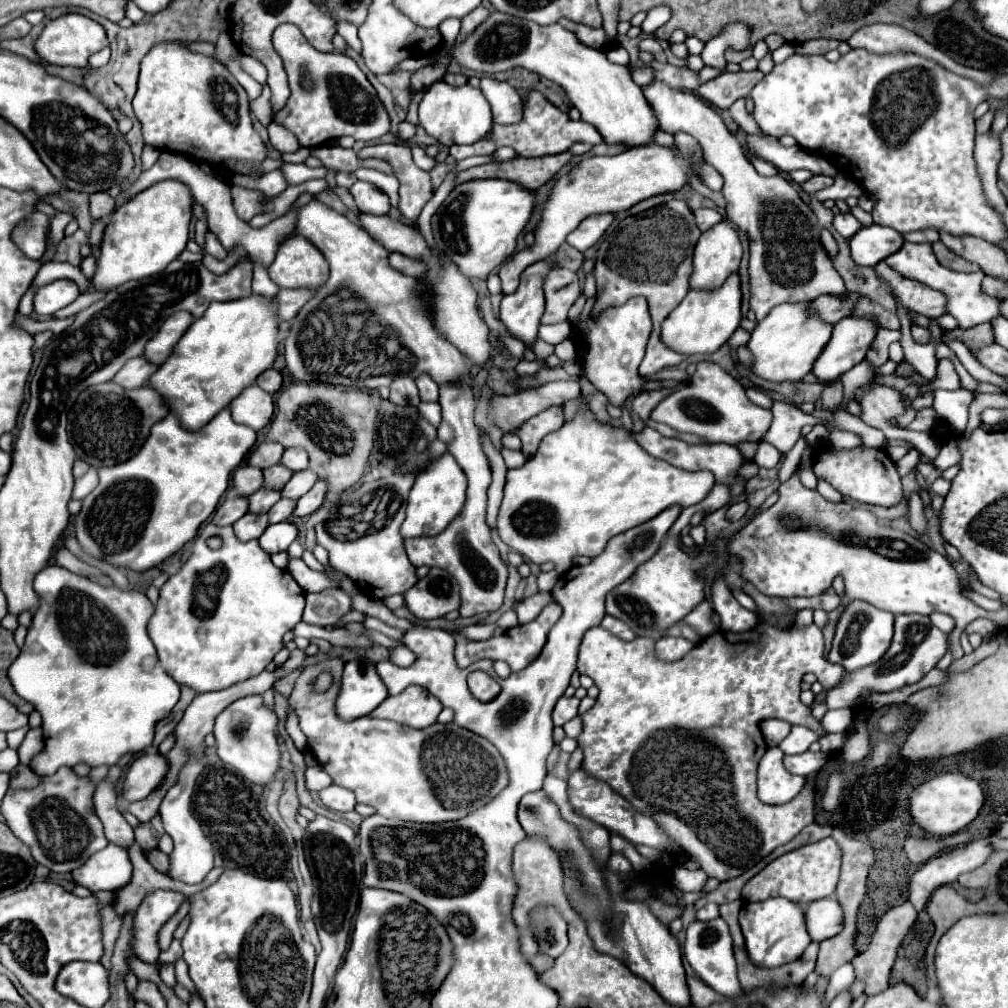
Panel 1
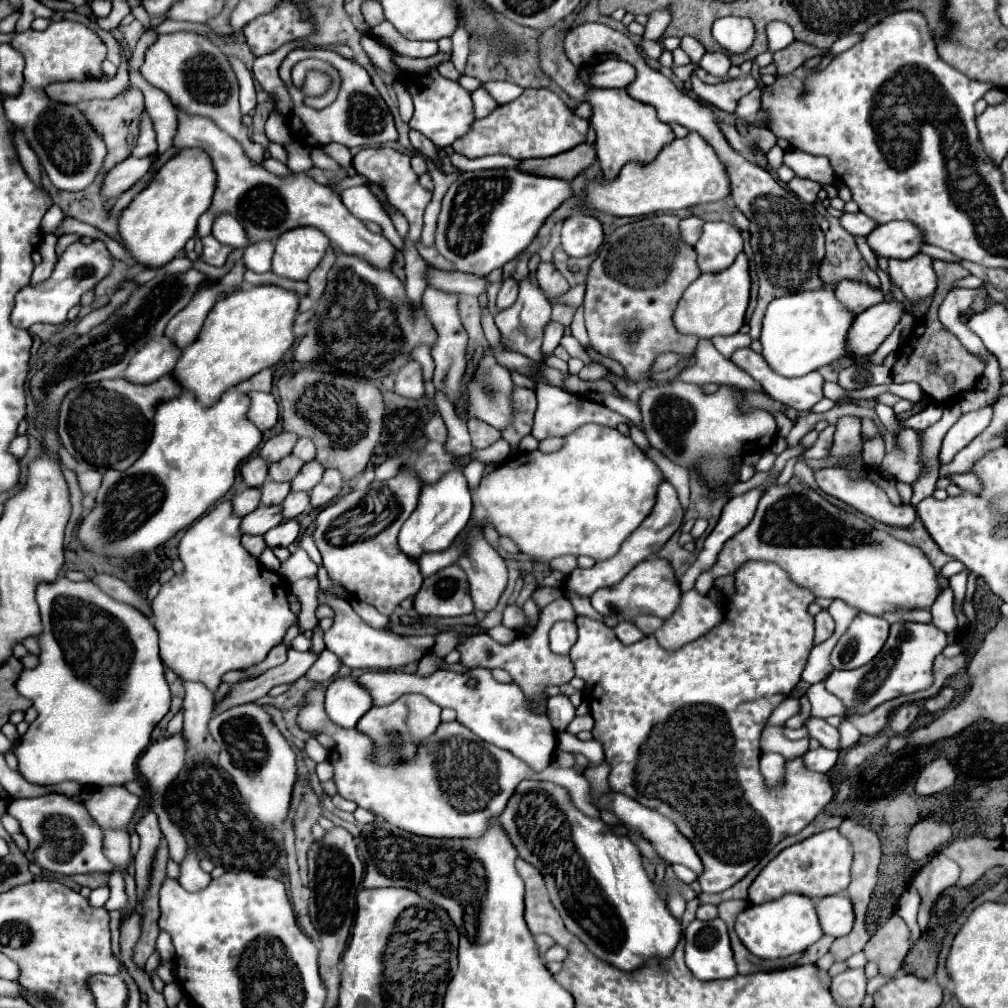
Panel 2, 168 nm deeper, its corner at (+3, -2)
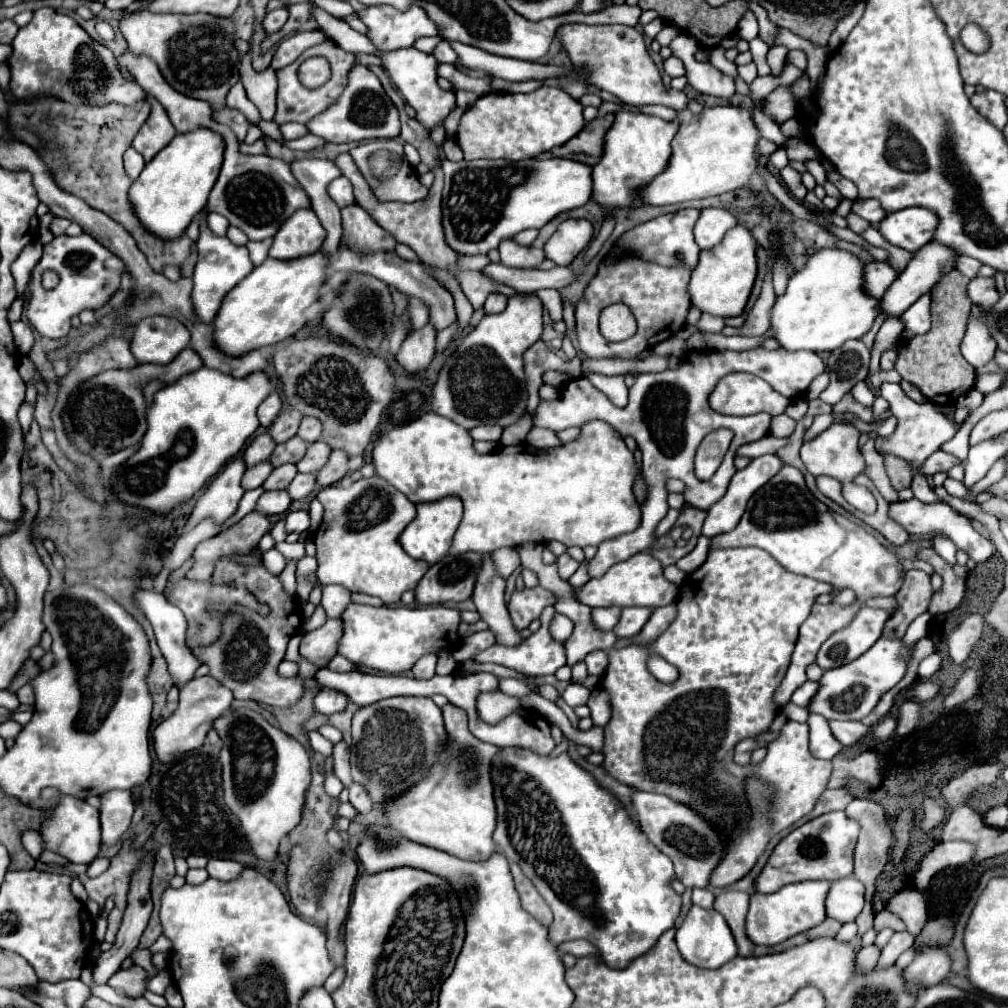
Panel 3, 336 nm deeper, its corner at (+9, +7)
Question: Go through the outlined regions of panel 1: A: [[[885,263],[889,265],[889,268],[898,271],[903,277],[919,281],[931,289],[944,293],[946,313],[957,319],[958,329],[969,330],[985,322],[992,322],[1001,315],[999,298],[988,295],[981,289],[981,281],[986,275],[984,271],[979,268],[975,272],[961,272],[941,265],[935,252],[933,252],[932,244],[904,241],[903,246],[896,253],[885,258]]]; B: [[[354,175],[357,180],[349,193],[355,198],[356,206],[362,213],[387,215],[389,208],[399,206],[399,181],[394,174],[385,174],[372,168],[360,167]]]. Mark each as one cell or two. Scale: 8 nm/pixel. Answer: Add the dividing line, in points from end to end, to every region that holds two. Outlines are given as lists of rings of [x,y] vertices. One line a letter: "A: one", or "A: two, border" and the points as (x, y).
A: one
B: two, border (358, 180), (370, 182), (377, 186), (388, 197), (392, 205)

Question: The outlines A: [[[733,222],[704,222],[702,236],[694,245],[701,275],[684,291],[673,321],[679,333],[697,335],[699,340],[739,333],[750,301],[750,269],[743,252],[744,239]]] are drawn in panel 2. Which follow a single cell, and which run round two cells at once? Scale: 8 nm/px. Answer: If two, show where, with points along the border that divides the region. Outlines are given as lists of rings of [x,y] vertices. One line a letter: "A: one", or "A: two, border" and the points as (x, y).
A: two, border (742, 252), (729, 266), (714, 273), (701, 273)

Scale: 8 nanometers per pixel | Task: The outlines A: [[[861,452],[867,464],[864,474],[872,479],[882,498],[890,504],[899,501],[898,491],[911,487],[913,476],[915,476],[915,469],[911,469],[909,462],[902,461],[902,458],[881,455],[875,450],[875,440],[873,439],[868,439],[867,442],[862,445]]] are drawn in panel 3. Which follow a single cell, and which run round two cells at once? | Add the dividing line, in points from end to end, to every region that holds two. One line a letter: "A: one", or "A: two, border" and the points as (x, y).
A: two, border (883, 455), (885, 472), (891, 485), (897, 491)

